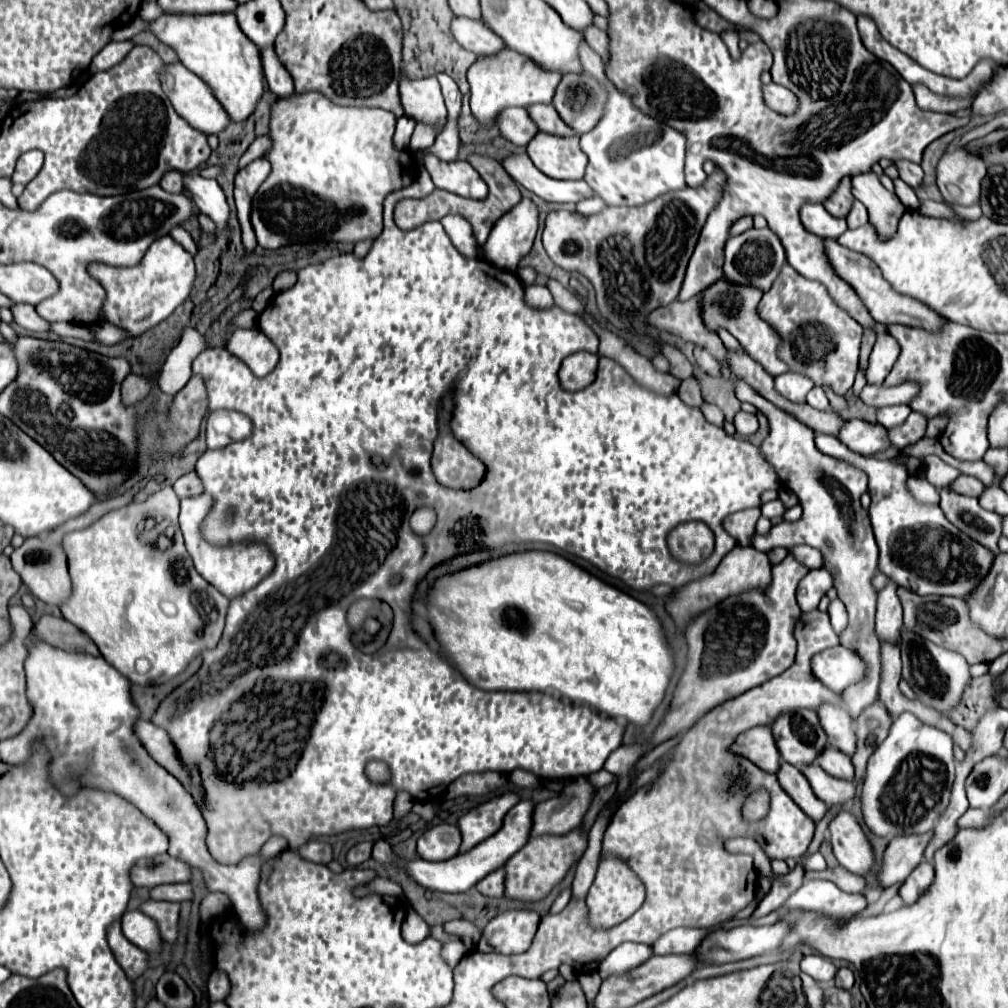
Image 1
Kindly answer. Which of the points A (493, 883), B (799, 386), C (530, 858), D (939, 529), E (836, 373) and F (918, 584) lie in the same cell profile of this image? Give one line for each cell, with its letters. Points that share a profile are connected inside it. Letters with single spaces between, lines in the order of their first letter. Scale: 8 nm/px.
A
B
C
D F
E

